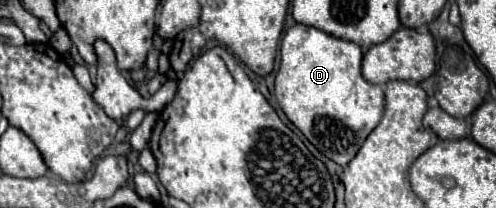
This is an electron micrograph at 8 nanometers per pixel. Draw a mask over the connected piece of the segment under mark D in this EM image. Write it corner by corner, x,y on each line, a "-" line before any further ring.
294,24
282,38
280,54
282,60
280,60
280,70
276,74
274,94
282,112
326,158
334,160
340,166
346,166
356,156
366,136
376,128
384,112
382,86
366,82
360,74
360,64
362,64
360,46
348,40
334,38
314,26

